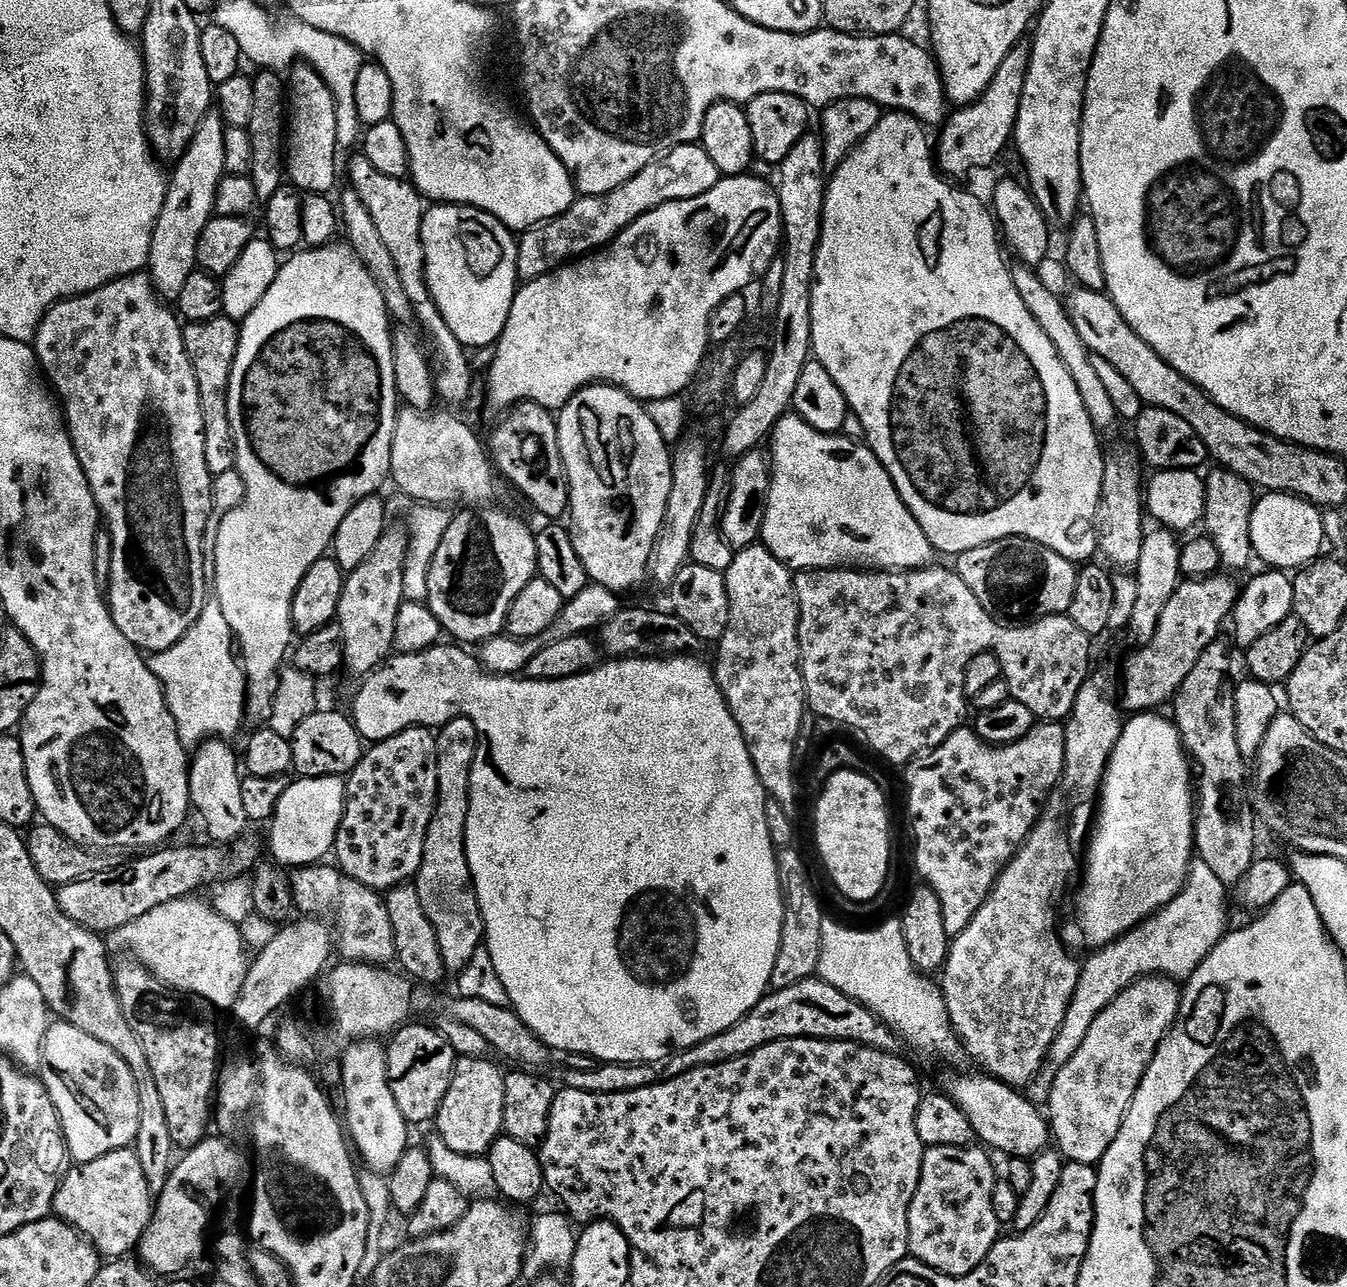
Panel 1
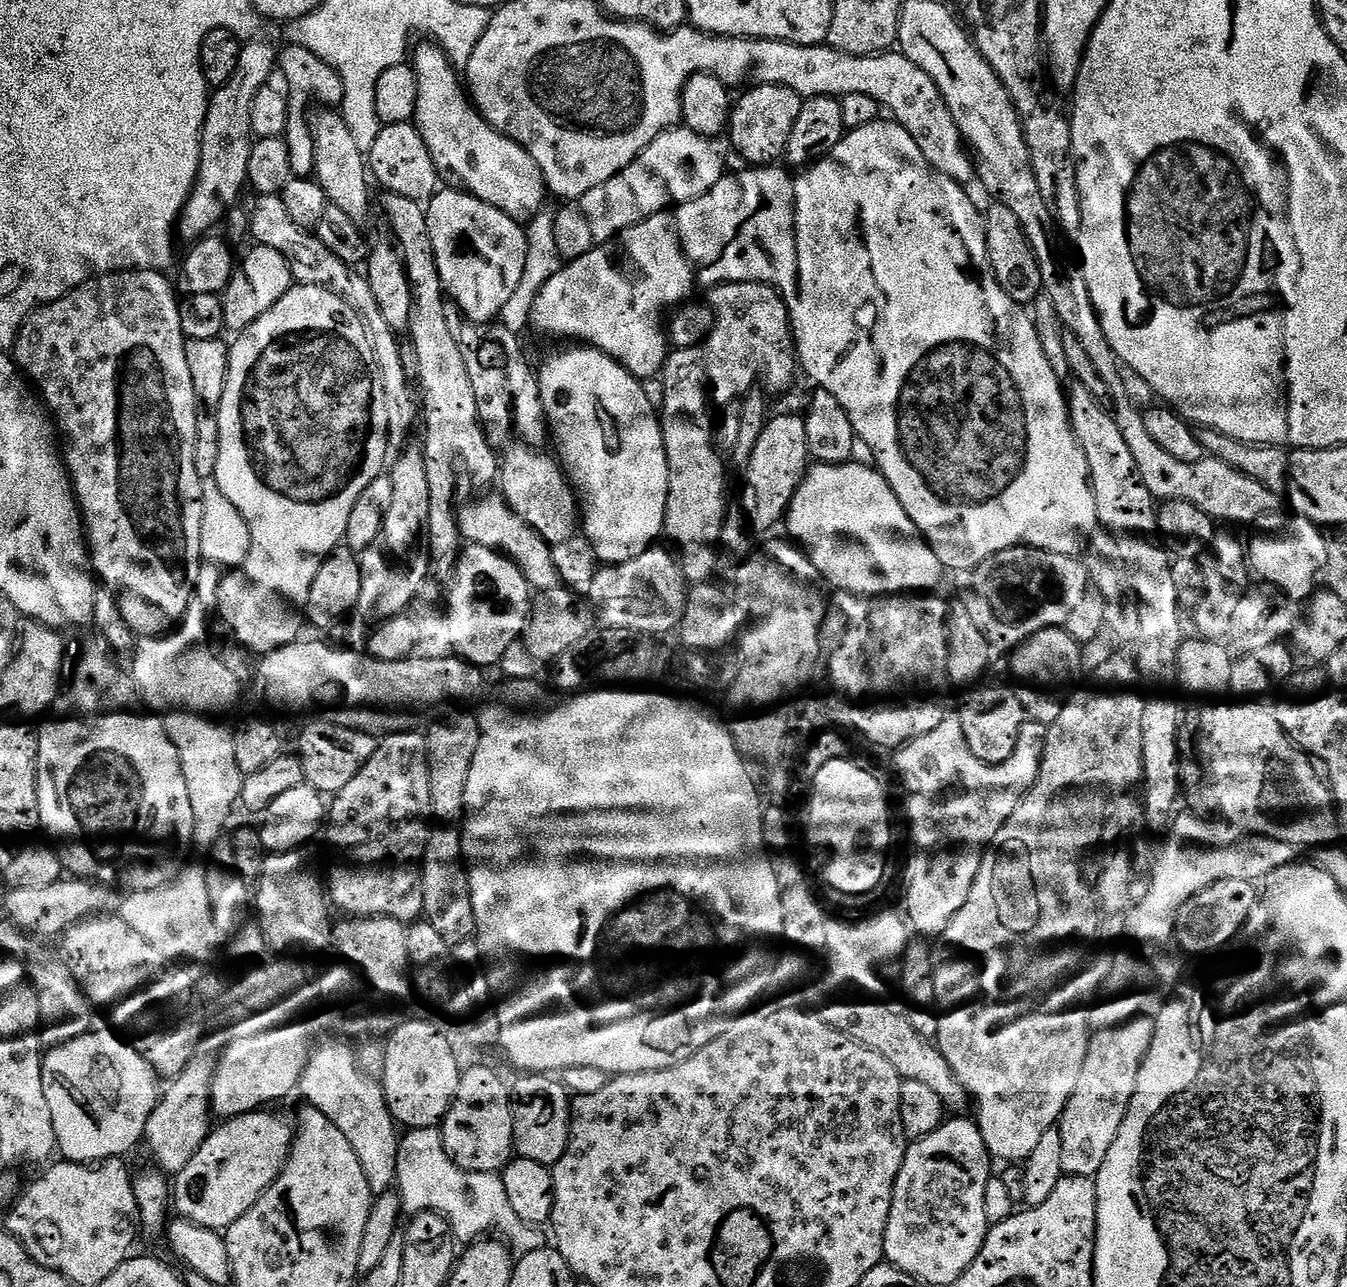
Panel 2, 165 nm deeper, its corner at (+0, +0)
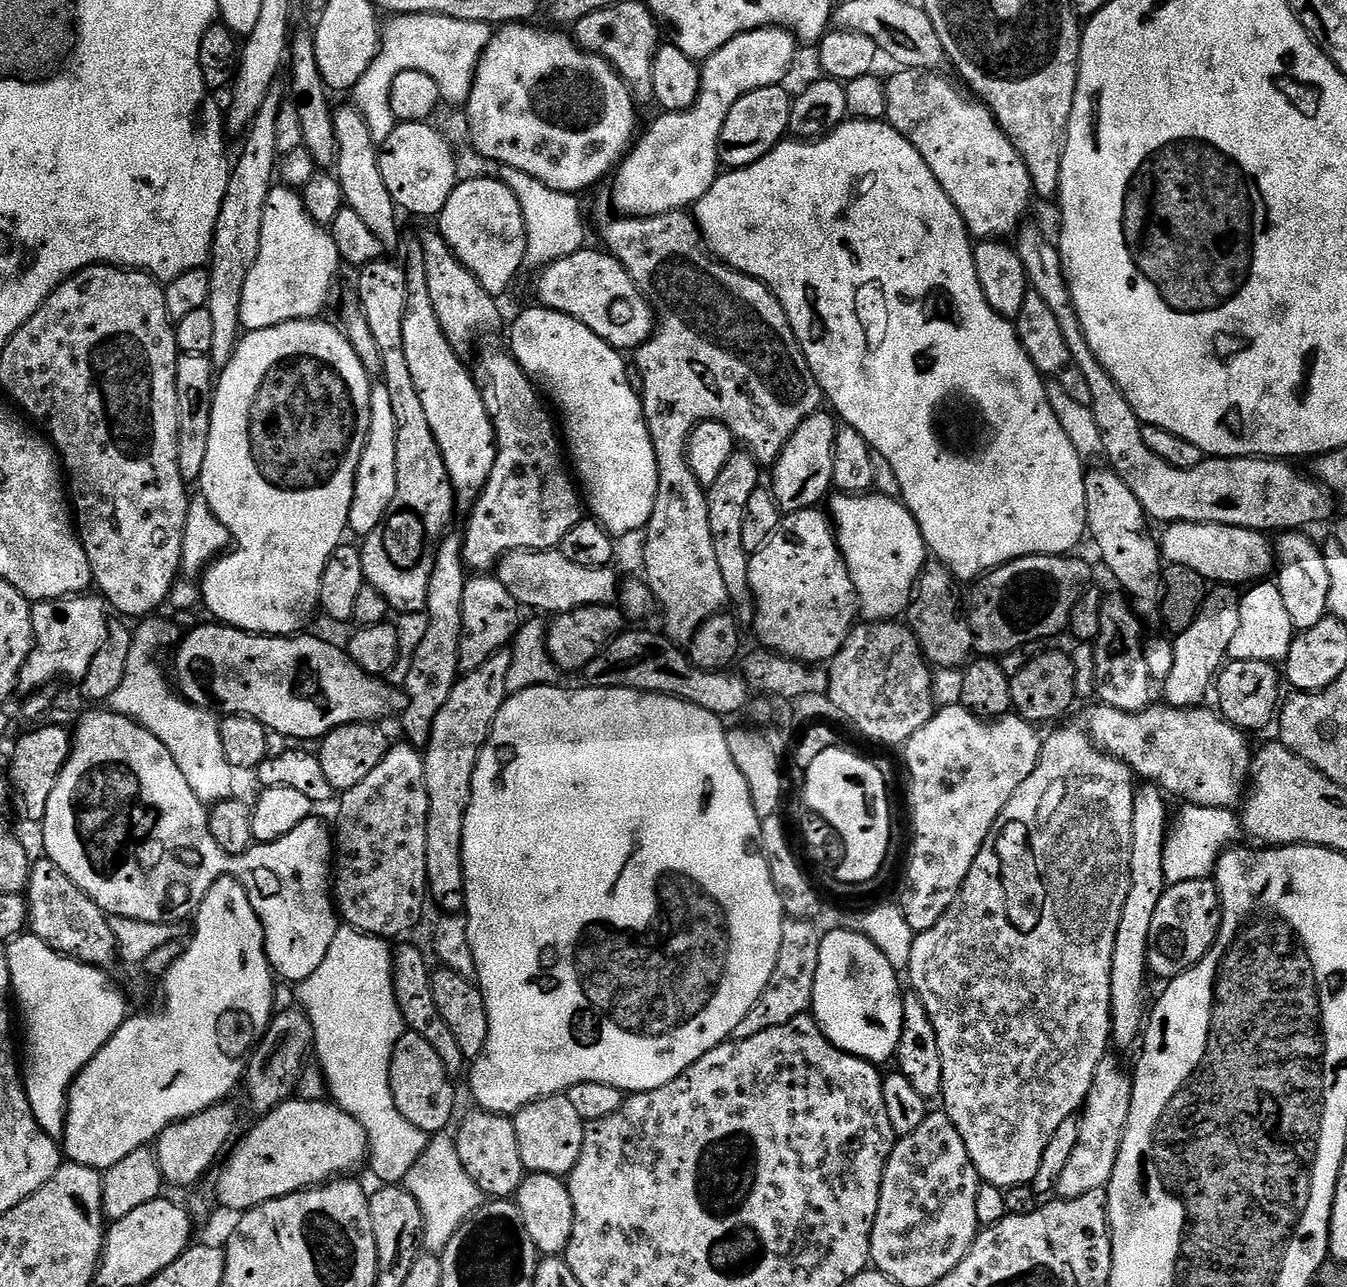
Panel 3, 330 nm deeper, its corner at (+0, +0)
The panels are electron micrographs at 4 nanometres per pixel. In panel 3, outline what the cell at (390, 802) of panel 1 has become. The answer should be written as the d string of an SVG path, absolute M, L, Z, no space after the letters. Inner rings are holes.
M407 742L393 743L389 747L386 758L370 770L358 786L350 786L350 790L339 793L340 809L336 812L336 828L334 824L334 904L338 909L338 916L347 927L357 928L371 936L393 938L408 932L424 916L424 900L429 899L428 879L426 878L426 818L428 817L428 795L426 794L426 778L424 777L424 758L421 749L412 747Z

